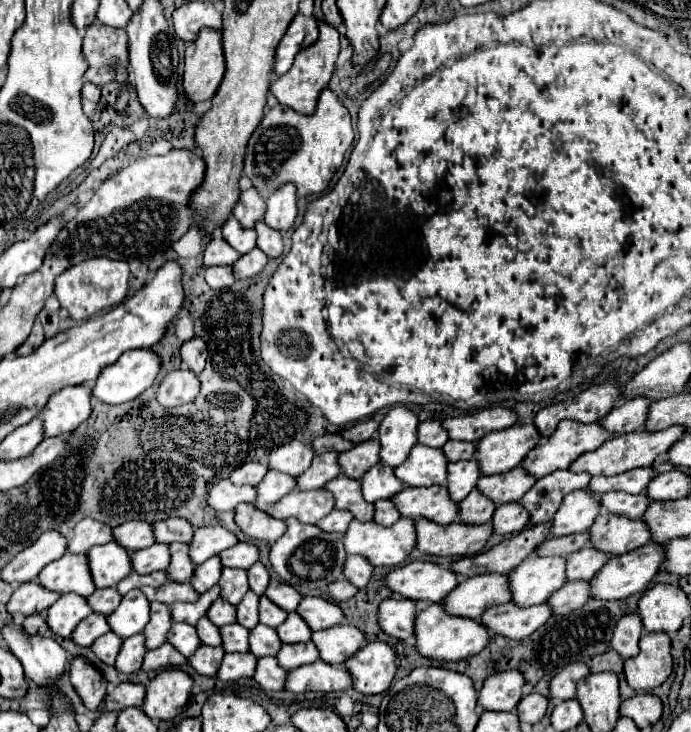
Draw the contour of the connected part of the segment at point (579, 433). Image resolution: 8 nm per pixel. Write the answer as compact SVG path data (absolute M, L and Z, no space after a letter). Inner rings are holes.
M566 419L566 421L562 421L562 423L556 427L556 431L554 431L546 441L542 441L540 445L536 445L536 447L524 457L522 467L524 467L532 477L540 479L540 477L550 475L550 473L554 473L554 471L558 471L558 469L568 469L570 463L572 463L576 457L580 457L580 455L586 453L586 451L598 449L598 447L600 447L606 439L610 439L610 437L612 437L612 435L610 435L608 431L604 431L598 423L588 423L588 425L584 425L584 423L578 423L578 421Z

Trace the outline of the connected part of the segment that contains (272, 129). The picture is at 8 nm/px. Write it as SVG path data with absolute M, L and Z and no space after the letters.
M326 87L318 97L318 105L312 115L296 113L280 103L266 111L260 125L248 139L244 173L252 179L254 187L264 197L268 197L284 183L294 183L298 189L298 197L316 195L330 185L332 175L342 165L352 141L354 129L350 123L350 113Z

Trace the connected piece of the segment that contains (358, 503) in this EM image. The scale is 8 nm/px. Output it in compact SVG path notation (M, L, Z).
M340 475L340 477L332 479L332 481L328 481L324 485L324 489L334 495L334 509L346 509L358 521L372 521L372 517L374 517L374 505L366 503L362 499L360 481L346 479L344 475Z

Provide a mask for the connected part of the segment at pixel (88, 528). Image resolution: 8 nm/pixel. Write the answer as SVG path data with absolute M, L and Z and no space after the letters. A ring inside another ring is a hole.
M82 519L68 541L68 553L84 553L94 545L104 545L112 541L112 527L94 519Z

